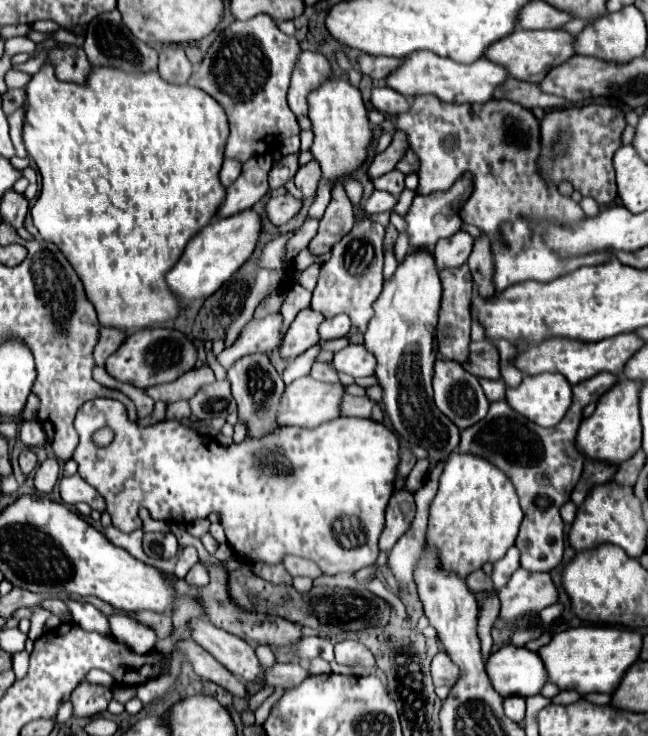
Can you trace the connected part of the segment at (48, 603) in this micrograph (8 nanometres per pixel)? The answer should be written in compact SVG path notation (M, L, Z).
M56 598L44 600L40 606L42 606L42 608L46 608L46 610L50 610L52 614L58 614L58 616L62 616L62 614L66 614L66 612L68 612L68 608L64 608L64 602L62 602L62 600L56 600Z

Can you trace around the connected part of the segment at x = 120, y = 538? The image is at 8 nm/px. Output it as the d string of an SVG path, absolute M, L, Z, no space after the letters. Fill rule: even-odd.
M114 524L110 526L104 526L104 534L106 538L110 538L116 546L124 546L134 558L146 562L146 564L152 564L152 560L148 556L144 556L144 550L142 550L142 530L134 530L134 532L122 532L118 530Z

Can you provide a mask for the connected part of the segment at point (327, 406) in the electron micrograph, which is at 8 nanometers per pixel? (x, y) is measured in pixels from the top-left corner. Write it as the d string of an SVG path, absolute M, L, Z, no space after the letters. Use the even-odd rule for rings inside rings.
M304 376L286 386L276 412L276 422L280 426L316 428L338 416L342 396L342 384L320 384L318 380Z

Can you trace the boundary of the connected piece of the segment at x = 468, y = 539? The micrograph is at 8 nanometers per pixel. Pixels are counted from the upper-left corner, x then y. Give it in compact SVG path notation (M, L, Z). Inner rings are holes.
M452 452L444 462L440 486L430 504L428 542L440 548L444 566L466 578L470 572L482 568L484 562L500 560L514 544L522 508L510 478L482 456Z

